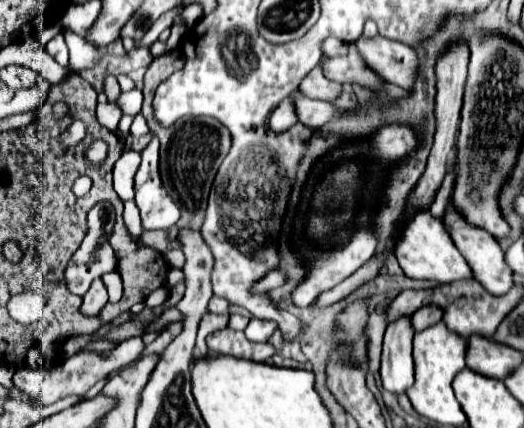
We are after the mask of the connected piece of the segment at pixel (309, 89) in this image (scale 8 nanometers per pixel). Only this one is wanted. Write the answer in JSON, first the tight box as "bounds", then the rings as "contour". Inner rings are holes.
{"bounds":[301,64,341,102],"contour":[[[317,64],[301,82],[301,94],[315,98],[315,100],[325,100],[325,102],[335,102],[341,96],[341,84],[331,82],[323,76],[321,64]]]}

